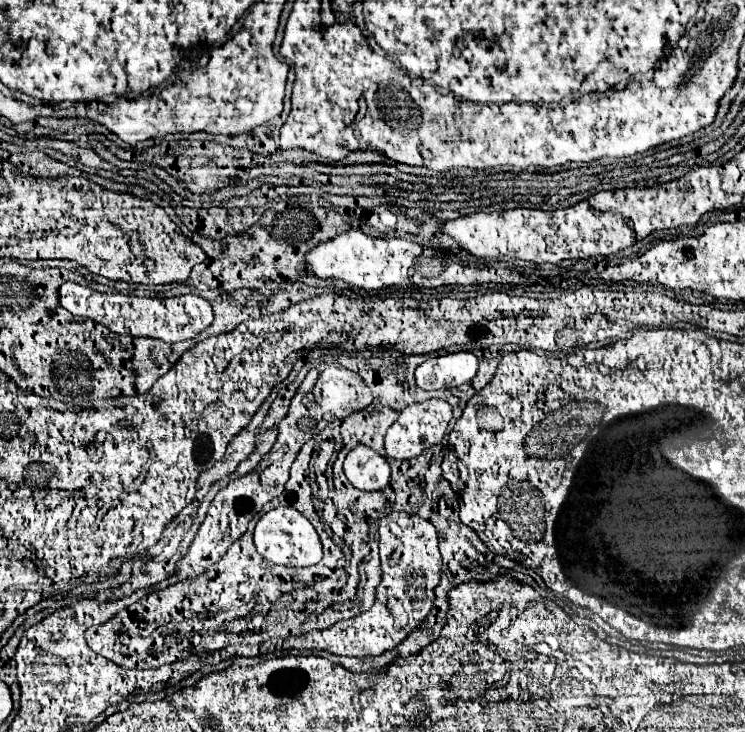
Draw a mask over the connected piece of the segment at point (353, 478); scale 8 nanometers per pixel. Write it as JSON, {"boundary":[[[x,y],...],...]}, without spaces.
{"boundary":[[[364,444],[346,456],[344,474],[348,482],[360,490],[382,490],[390,482],[388,460]]]}

